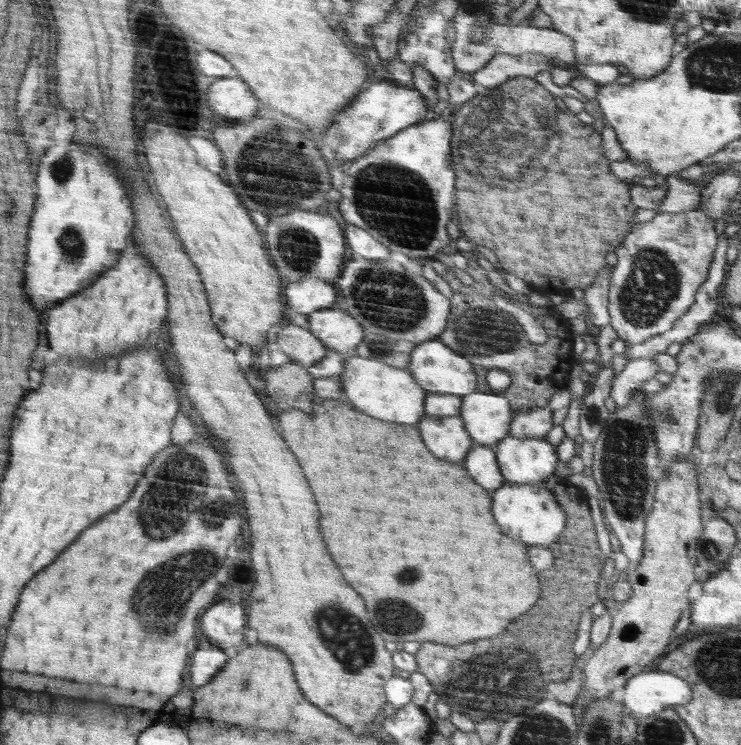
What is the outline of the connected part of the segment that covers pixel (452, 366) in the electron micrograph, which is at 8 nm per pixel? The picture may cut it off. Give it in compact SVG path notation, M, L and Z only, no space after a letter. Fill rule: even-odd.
M438 340L424 342L410 354L408 369L416 377L417 383L430 394L454 394L463 398L477 390L477 371L470 360L459 352L450 350Z

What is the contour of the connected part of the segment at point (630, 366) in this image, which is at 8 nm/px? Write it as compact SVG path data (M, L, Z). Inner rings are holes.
M654 357L639 358L625 365L624 370L613 378L609 397L614 399L616 408L630 403L638 387L644 386L657 372L659 366Z

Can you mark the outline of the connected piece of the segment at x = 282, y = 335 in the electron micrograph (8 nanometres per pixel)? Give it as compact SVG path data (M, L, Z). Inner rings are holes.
M283 325L274 334L274 346L305 367L325 358L329 348L302 326Z

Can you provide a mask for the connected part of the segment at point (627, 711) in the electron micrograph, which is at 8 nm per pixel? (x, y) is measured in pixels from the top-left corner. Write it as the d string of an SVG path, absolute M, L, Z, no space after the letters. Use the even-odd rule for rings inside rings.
M647 670L633 676L624 687L625 696L622 702L623 716L630 716L636 722L648 716L660 714L666 707L680 706L693 699L690 684L671 672Z

